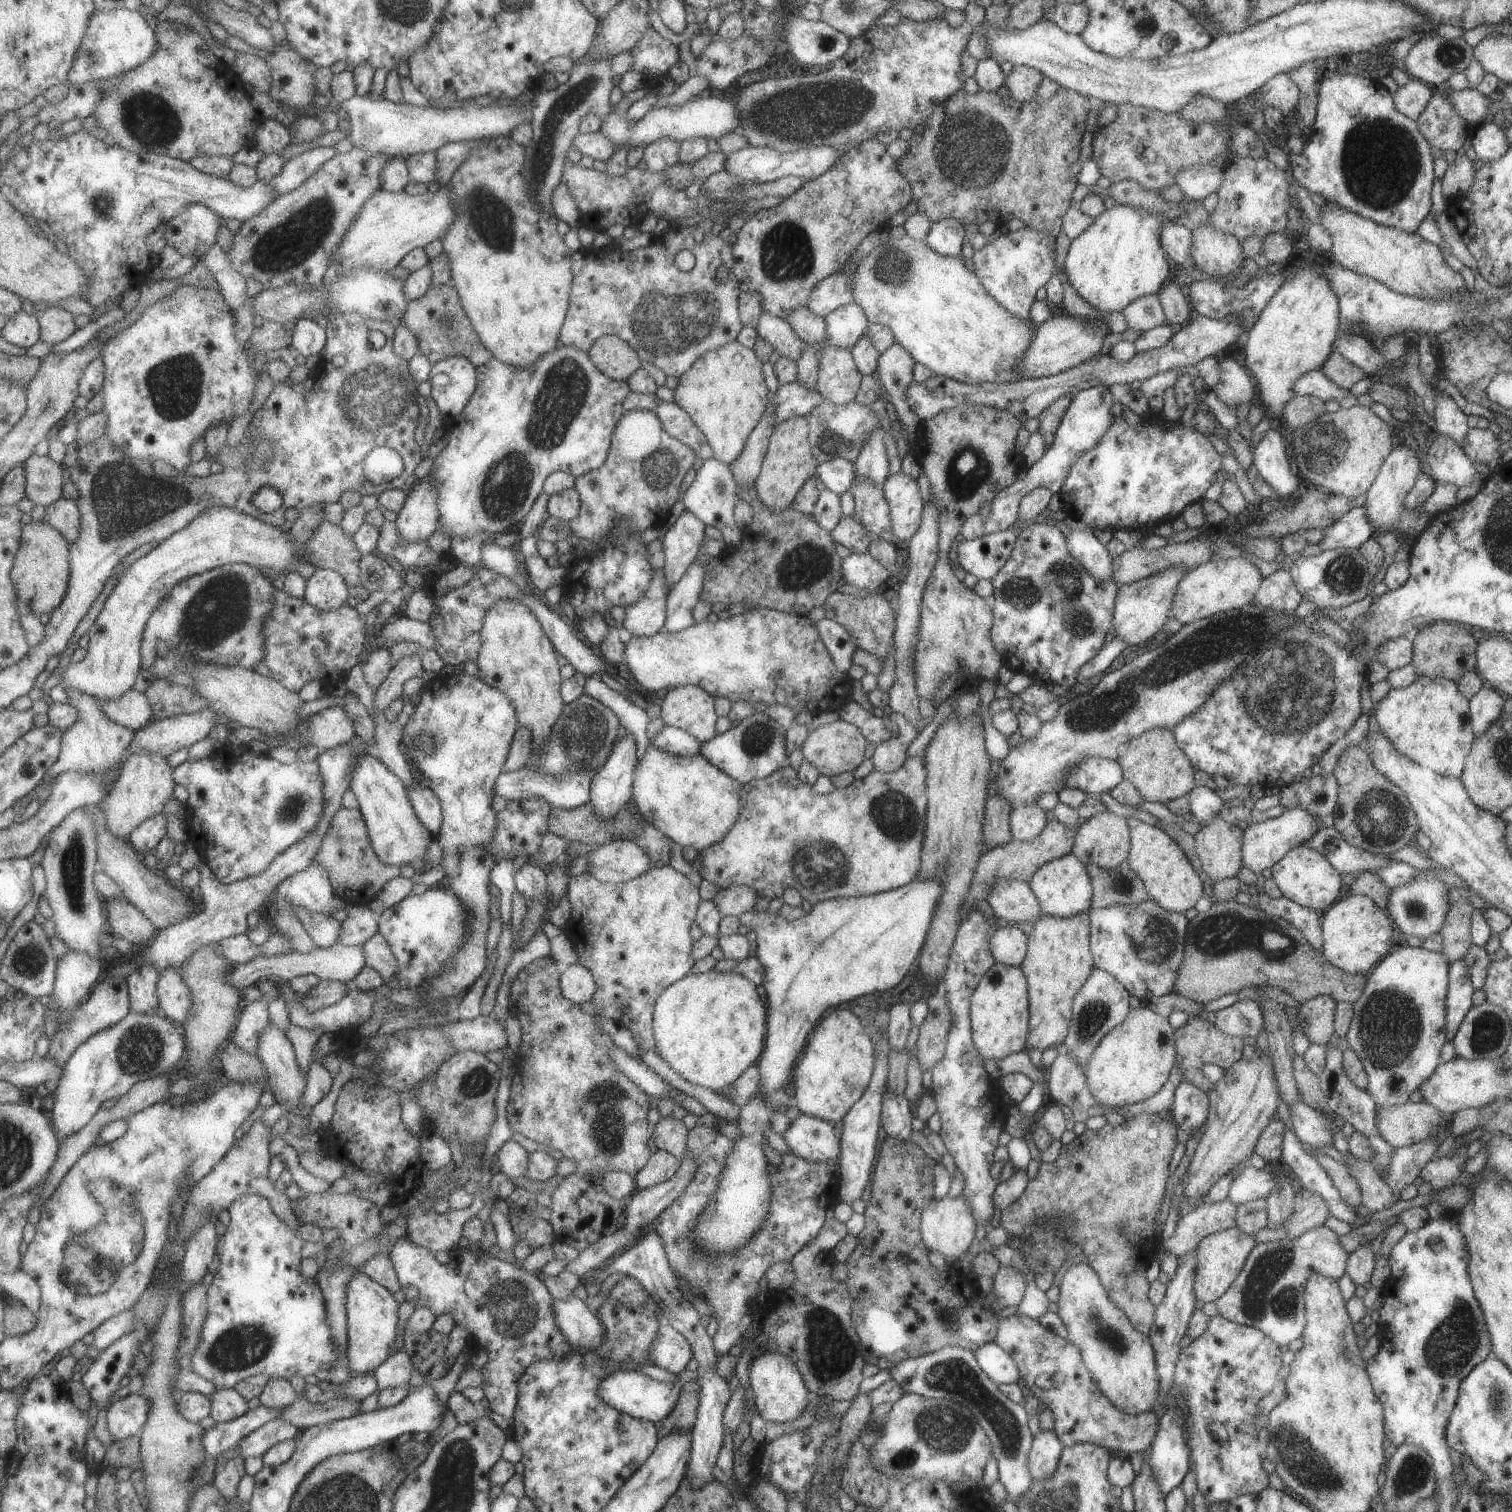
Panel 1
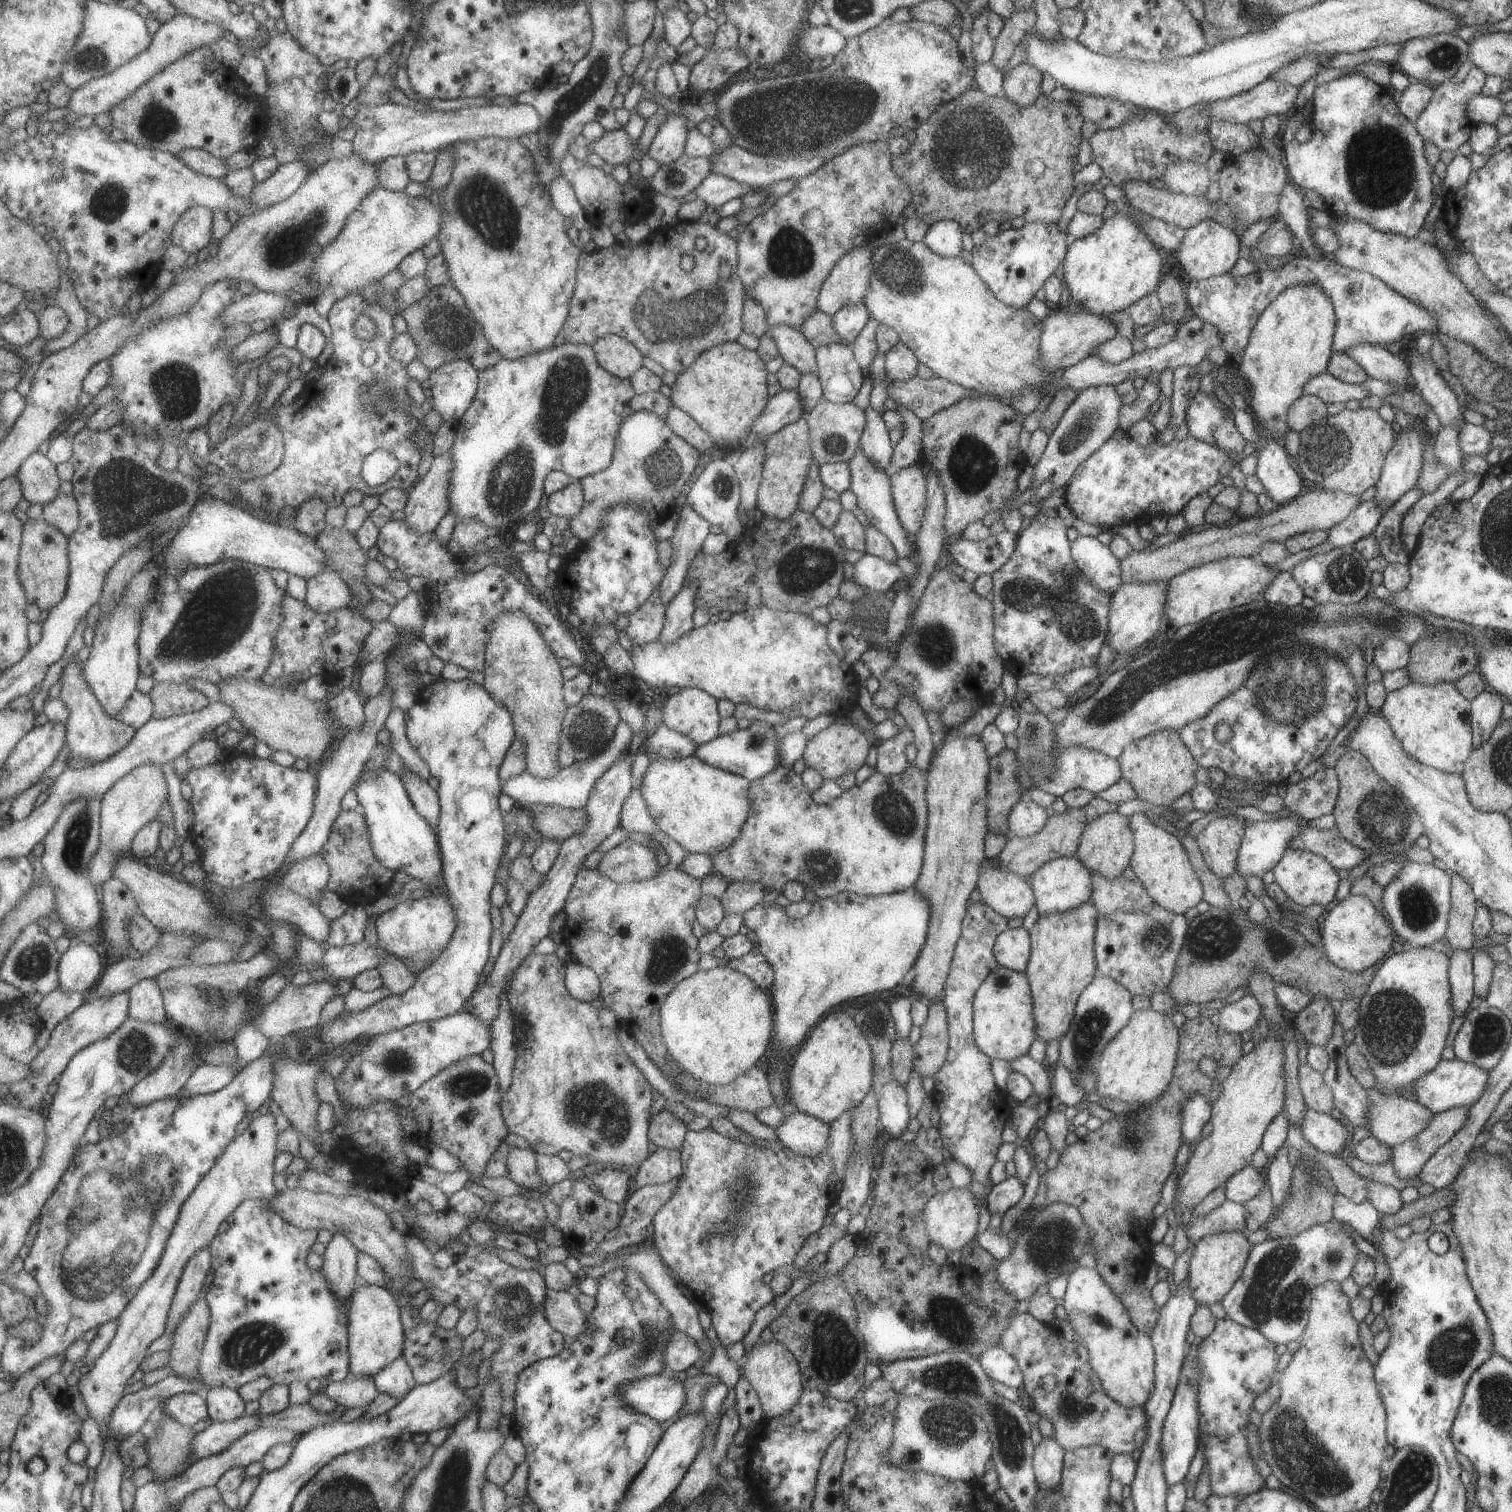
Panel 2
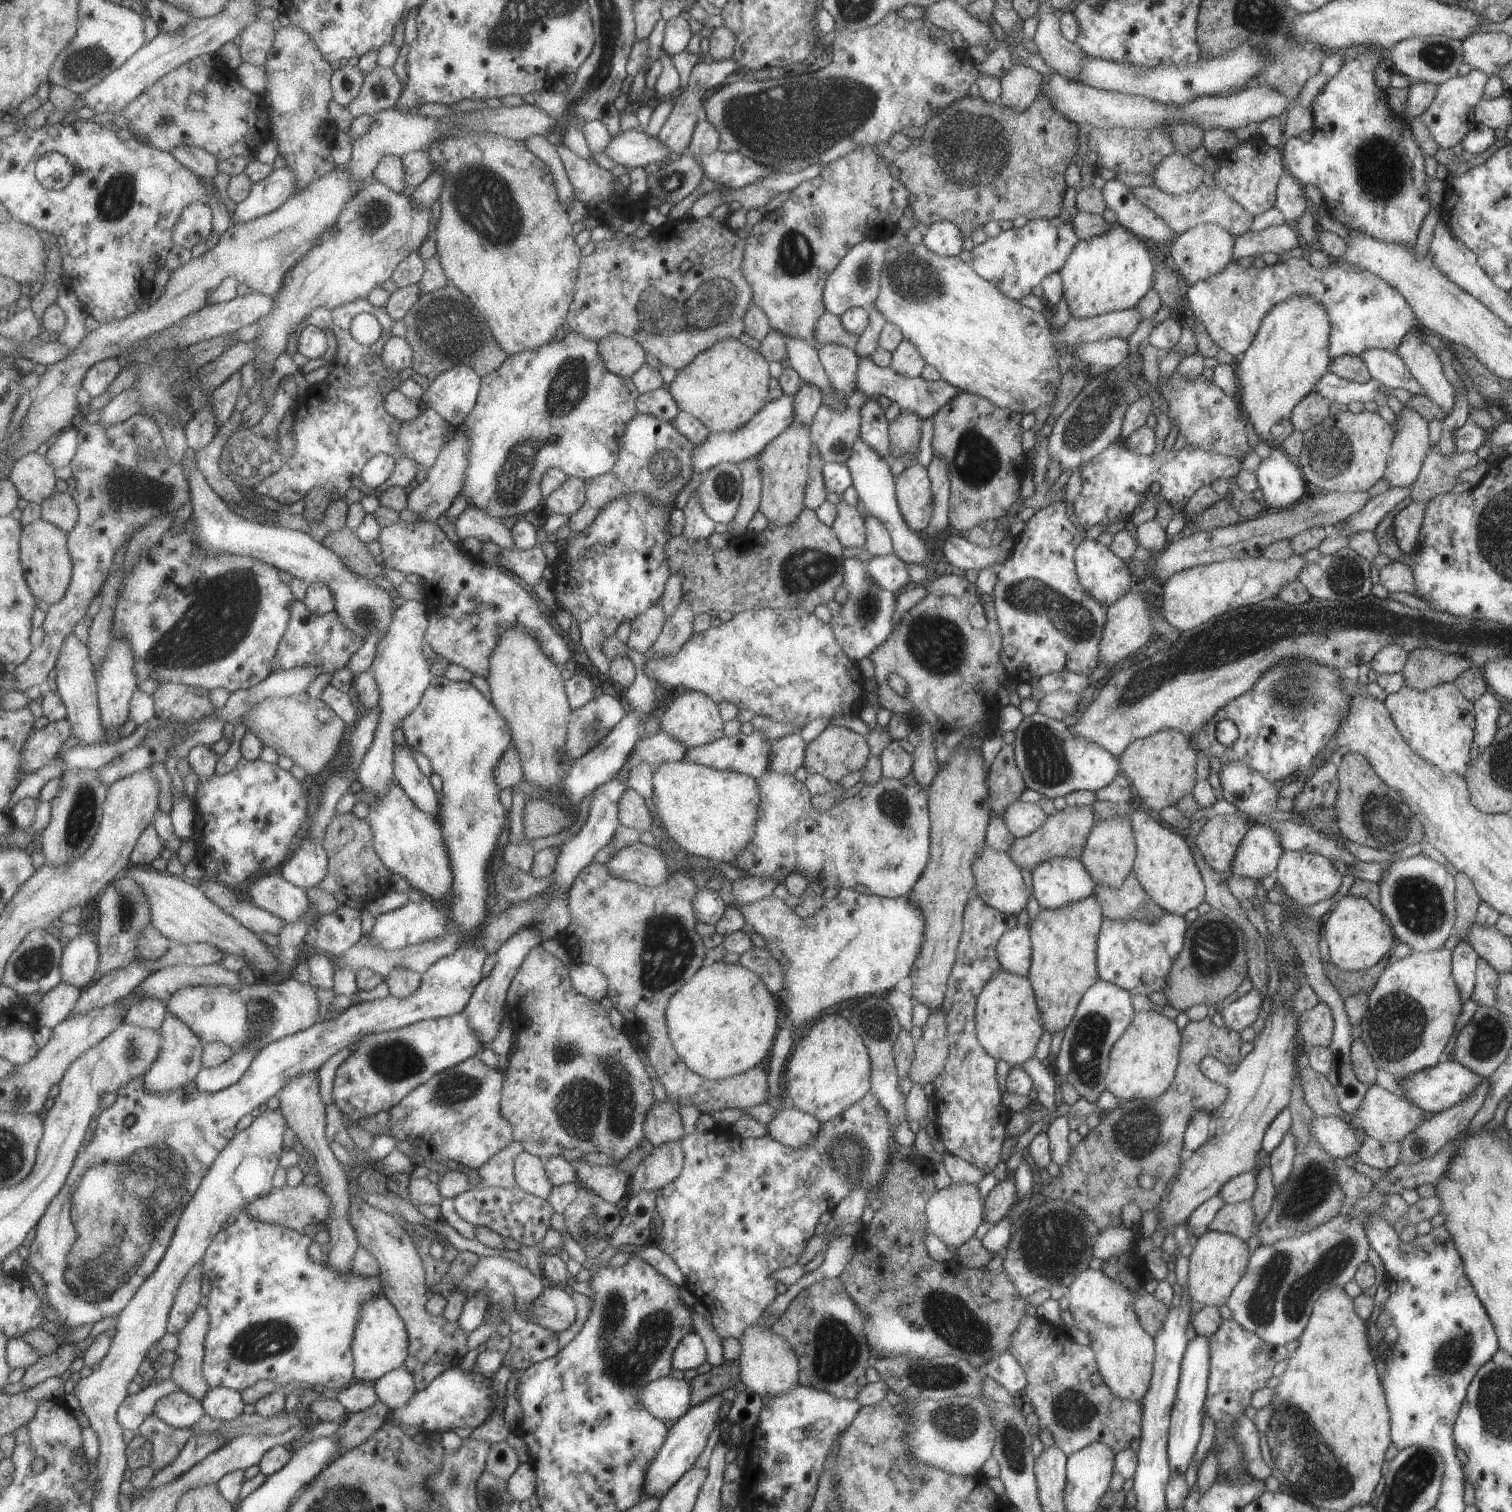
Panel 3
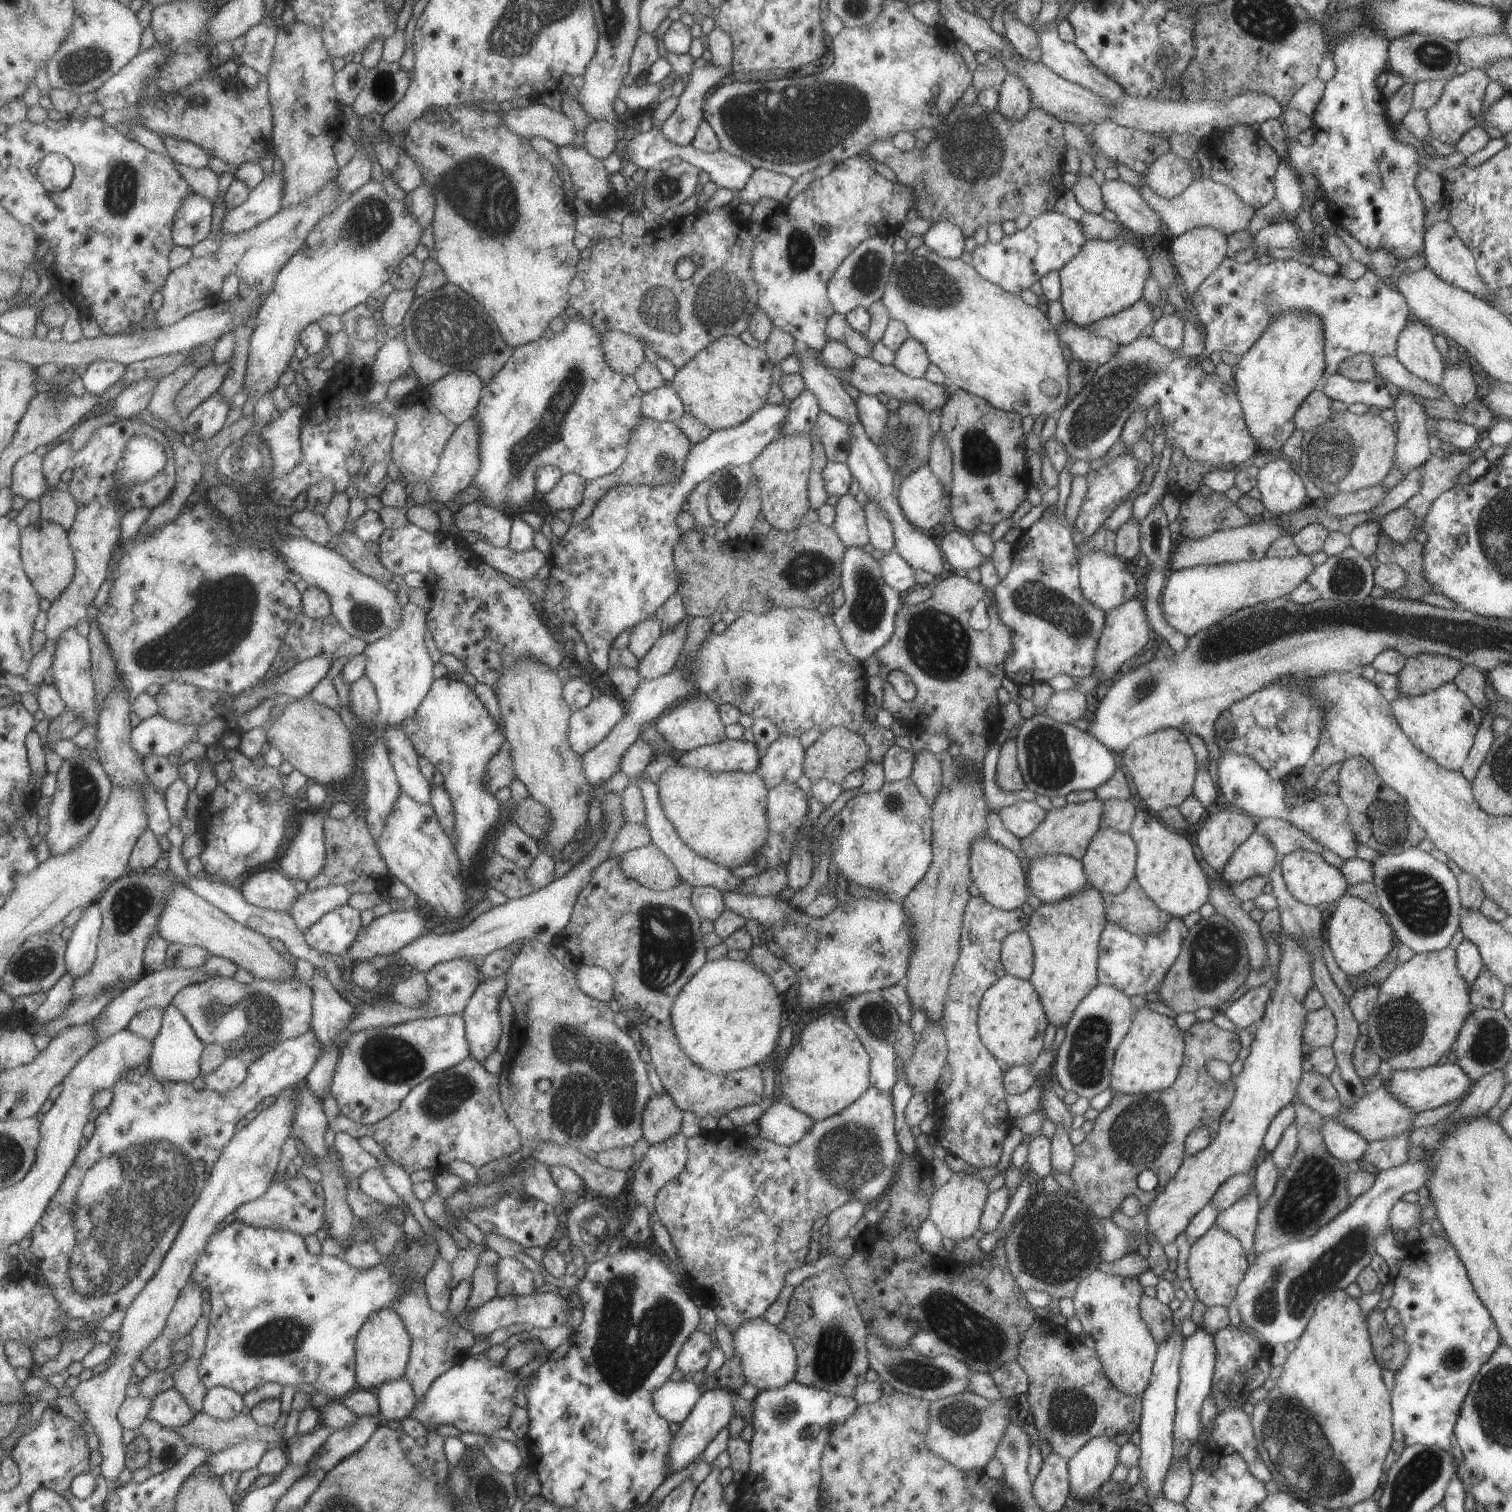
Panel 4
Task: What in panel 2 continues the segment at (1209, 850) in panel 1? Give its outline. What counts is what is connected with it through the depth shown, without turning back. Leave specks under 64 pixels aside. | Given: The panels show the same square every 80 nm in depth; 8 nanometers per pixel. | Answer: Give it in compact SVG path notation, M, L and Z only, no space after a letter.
M1237 816L1215 817L1196 835L1204 863L1215 876L1223 879L1236 870L1236 856L1245 825Z

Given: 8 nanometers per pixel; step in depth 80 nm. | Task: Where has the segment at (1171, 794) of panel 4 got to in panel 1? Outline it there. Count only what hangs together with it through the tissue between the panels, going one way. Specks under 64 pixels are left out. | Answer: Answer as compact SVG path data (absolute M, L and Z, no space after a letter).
M1154 728L1128 740L1119 746L1116 761L1122 768L1122 778L1131 783L1145 801L1165 804L1187 795L1194 787L1192 764L1175 742L1171 729Z

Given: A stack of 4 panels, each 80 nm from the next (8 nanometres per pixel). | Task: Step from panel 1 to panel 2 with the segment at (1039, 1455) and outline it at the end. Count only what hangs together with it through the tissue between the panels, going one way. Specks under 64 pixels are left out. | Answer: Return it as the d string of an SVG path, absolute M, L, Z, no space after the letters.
M1041 1439L1032 1454L1032 1467L1039 1491L1052 1491L1061 1480L1064 1450L1053 1439Z

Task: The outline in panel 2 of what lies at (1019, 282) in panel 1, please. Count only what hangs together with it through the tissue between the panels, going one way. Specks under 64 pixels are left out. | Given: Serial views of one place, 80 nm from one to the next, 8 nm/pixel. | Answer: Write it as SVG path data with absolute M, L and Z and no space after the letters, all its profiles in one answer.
M1024 223L1020 228L1010 227L999 231L987 237L983 244L974 246L970 251L970 265L997 299L1004 305L1021 309L1064 261L1072 240L1069 233L1063 233L1057 228L1057 223Z

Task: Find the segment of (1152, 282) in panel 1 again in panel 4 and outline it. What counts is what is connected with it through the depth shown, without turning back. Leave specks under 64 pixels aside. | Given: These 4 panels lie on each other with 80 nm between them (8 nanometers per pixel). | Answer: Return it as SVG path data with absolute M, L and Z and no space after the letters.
M1121 236L1113 240L1087 240L1079 252L1058 271L1059 302L1069 323L1077 327L1116 314L1142 299L1145 280L1151 272L1143 248L1129 244Z

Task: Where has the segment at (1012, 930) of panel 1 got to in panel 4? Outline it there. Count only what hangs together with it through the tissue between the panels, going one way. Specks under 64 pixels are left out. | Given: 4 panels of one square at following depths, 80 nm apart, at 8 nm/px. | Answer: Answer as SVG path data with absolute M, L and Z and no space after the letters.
M1025 929L1011 932L1001 940L1000 962L1006 974L1021 980L1029 979L1033 969L1033 954Z

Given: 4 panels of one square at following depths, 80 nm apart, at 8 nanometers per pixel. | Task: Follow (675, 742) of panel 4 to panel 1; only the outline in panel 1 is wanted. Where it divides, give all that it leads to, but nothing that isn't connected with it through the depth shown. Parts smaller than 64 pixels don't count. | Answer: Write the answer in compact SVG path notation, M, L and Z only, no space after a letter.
M695 685L677 687L667 692L660 703L660 718L665 725L681 729L700 743L717 733L714 698Z

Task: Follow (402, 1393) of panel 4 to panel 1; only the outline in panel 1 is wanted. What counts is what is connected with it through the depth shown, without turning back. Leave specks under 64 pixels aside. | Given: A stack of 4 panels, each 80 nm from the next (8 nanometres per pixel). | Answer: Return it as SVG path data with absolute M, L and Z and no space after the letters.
M403 1349L383 1363L373 1375L378 1380L380 1391L388 1388L397 1388L402 1384L409 1385L411 1376L414 1376L414 1362Z

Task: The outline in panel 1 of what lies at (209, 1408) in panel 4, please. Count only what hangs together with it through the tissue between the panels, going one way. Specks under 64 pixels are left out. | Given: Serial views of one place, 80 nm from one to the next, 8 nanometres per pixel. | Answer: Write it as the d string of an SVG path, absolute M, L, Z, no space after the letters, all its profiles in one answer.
M233 1387L217 1389L211 1396L212 1418L216 1423L235 1420L249 1412L247 1399Z

